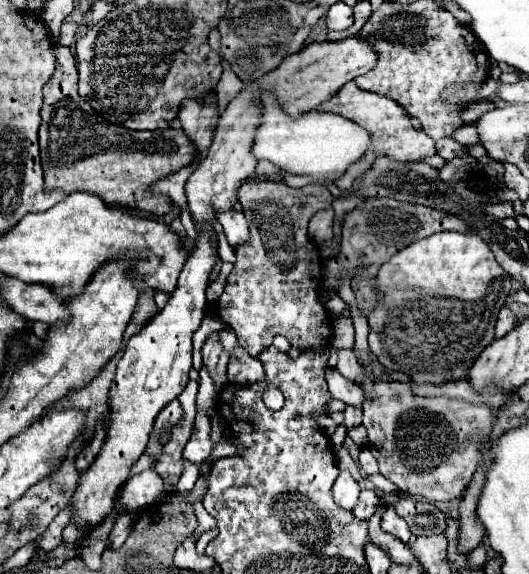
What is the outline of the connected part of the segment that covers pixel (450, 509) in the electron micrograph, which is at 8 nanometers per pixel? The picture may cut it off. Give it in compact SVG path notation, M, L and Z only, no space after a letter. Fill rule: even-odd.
M458 497L449 502L434 503L434 505L436 505L436 507L438 507L446 515L457 519L459 517L460 500L461 497Z

